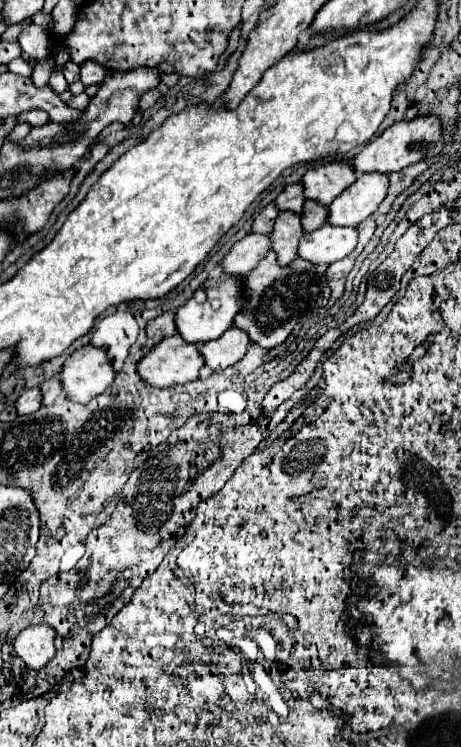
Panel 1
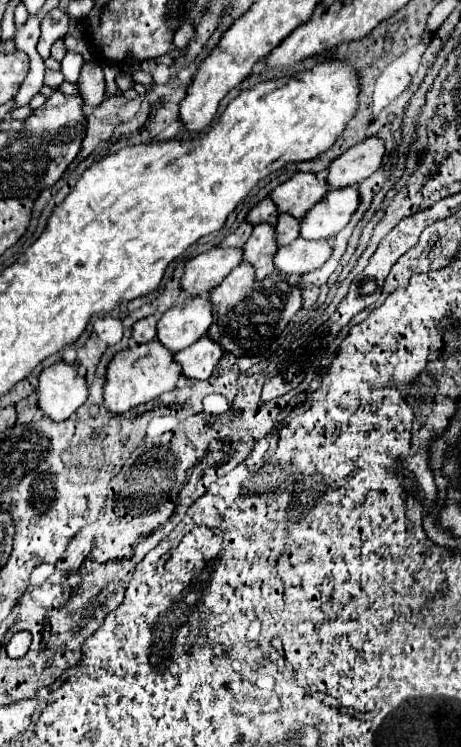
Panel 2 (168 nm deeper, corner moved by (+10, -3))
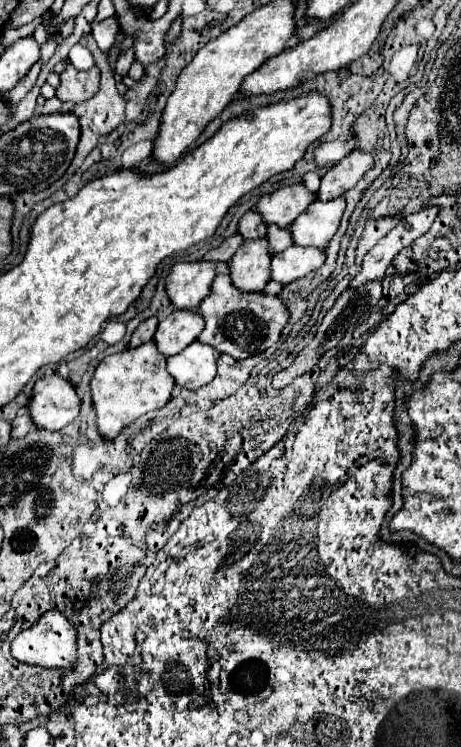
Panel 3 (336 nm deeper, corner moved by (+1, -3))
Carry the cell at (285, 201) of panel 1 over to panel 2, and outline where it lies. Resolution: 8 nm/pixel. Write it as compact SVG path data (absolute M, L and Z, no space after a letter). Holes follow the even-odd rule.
M267 197L267 199L263 199L261 203L257 203L257 205L247 213L245 221L251 223L251 225L257 225L257 223L275 225L275 223L277 223L277 215L279 215L279 213L277 213L273 201Z

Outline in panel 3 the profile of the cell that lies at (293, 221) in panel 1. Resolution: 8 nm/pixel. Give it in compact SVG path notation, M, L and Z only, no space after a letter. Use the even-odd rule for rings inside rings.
M266 237L244 241L230 259L230 275L234 285L242 291L264 291L270 281L270 261L272 255Z

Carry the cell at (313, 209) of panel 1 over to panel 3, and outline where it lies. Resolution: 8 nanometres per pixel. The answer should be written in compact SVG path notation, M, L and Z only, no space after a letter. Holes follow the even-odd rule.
M268 225L268 243L270 243L270 253L284 251L292 245L292 235L290 229L282 229L278 225Z

